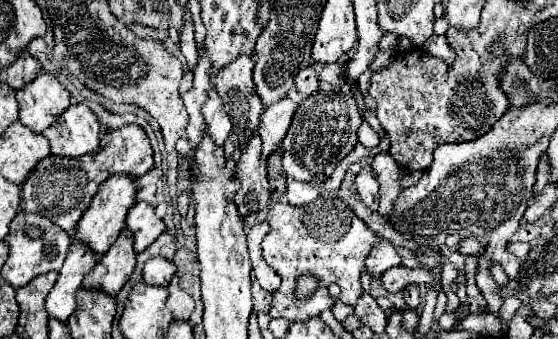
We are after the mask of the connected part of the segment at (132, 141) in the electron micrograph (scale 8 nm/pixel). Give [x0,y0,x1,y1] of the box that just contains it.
[21,124,153,232]

